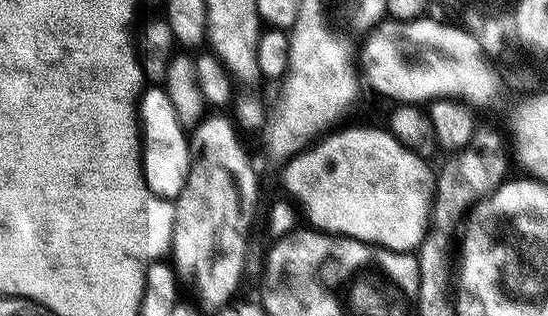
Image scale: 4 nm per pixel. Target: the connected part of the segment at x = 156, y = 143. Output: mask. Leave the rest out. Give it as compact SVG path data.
M143 89L140 99L140 133L142 171L148 188L152 188L152 192L161 198L177 198L184 188L190 167L190 139L187 131L182 129L180 120L176 120L176 108L172 108L172 100L168 100L165 89Z

